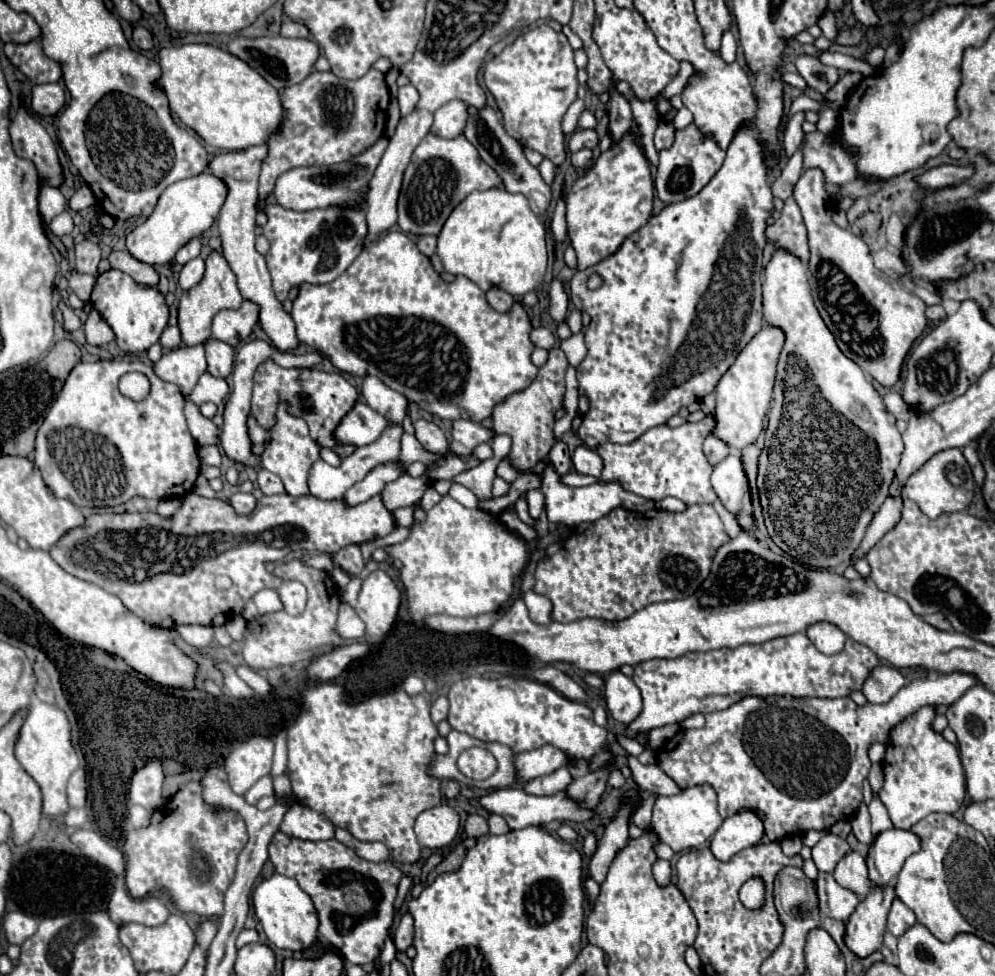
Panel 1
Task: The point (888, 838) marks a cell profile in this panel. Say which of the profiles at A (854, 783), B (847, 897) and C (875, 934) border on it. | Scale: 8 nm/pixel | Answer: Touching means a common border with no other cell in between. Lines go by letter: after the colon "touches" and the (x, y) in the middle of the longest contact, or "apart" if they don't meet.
A: apart
B: apart
C: touches (883, 884)

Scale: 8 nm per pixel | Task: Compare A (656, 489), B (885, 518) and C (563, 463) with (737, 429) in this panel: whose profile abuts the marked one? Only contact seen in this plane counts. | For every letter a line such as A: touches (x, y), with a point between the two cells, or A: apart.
A: touches (714, 423)
B: apart
C: apart

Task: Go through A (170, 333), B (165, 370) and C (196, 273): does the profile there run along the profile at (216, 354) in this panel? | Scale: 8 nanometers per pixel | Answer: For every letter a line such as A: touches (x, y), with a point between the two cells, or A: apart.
A: apart
B: touches (205, 357)
C: apart

